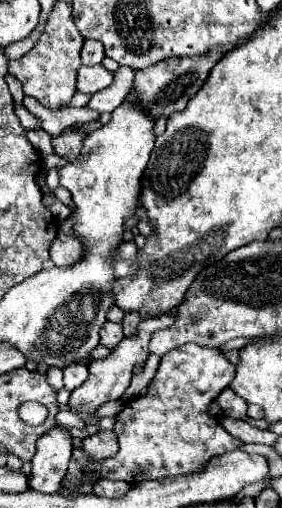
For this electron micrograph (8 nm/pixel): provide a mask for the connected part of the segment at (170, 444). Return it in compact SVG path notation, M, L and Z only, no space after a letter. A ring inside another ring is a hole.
M186 345L170 351L160 359L148 393L126 403L116 415L114 431L120 445L118 453L104 461L92 461L82 449L74 449L72 457L78 461L84 475L126 481L130 485L202 471L212 457L236 451L242 445L218 419L208 415L210 403L232 383L234 373L236 367L230 367L218 349Z

